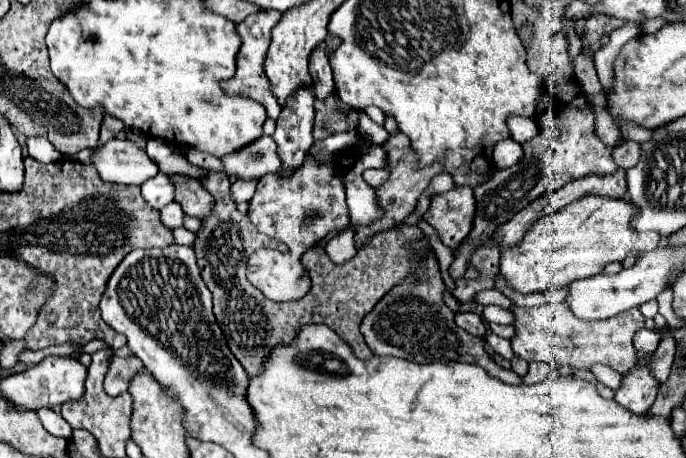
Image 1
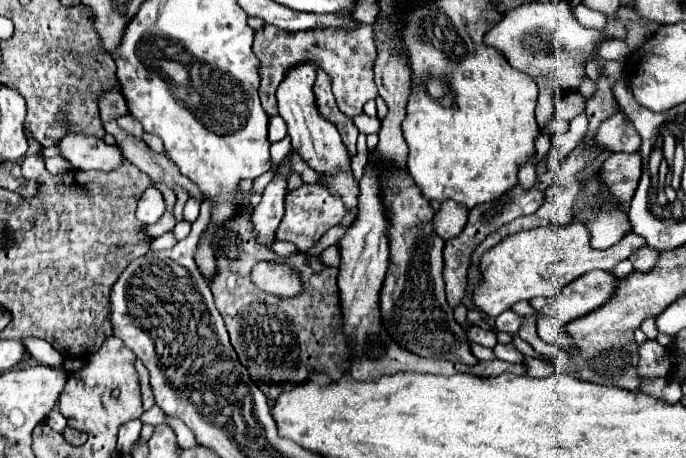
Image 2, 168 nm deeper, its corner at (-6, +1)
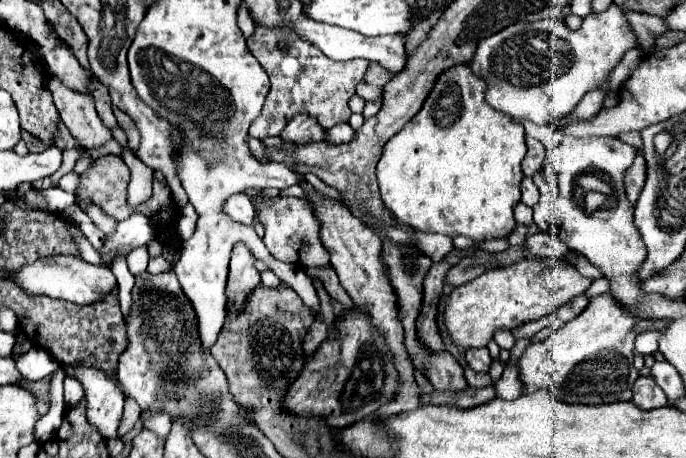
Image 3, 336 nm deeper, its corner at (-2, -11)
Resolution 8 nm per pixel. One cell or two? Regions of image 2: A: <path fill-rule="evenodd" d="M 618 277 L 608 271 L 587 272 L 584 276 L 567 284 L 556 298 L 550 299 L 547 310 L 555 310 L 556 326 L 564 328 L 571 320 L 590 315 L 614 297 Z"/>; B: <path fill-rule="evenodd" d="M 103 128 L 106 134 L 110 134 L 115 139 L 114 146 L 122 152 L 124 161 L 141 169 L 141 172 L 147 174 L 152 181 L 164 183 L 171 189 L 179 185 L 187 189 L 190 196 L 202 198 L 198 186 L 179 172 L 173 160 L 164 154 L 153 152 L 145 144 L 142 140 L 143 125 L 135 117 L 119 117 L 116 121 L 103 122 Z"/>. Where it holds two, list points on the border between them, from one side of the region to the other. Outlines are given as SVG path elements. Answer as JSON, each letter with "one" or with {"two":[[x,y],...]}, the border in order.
{"A":"one","B":{"two":[[116,120],[126,131],[141,137]]}}

